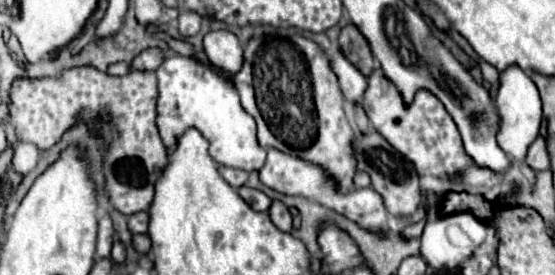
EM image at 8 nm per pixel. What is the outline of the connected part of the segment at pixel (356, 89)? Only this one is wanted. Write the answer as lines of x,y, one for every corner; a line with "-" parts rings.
334,51
330,61
332,61
334,73
338,75
344,99
348,103
362,103
364,93
368,89
366,77
362,77
362,73
358,73
358,69
354,69
354,65
350,65
350,61
346,61
346,57
342,57
340,51

